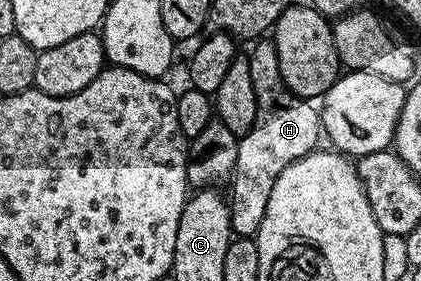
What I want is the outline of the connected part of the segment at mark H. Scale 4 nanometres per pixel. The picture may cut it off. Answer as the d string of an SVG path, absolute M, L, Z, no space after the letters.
M261 37L252 44L247 52L251 69L251 89L255 89L255 121L253 128L237 140L237 164L233 170L231 188L233 199L229 203L229 226L232 234L237 237L256 236L259 225L263 221L263 213L267 213L267 201L271 201L271 189L275 189L275 181L279 181L279 173L291 164L298 163L312 151L318 150L323 139L323 128L318 108L308 99L301 99L285 84L279 73L279 55L275 53L272 38Z

